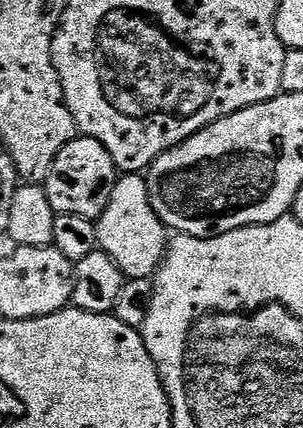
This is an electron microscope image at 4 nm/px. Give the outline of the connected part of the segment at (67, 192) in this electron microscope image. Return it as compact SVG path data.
M75 137L68 141L68 145L64 145L64 149L60 149L60 153L56 153L56 161L52 161L44 186L55 216L75 215L97 221L104 213L119 178L117 165L100 141Z

